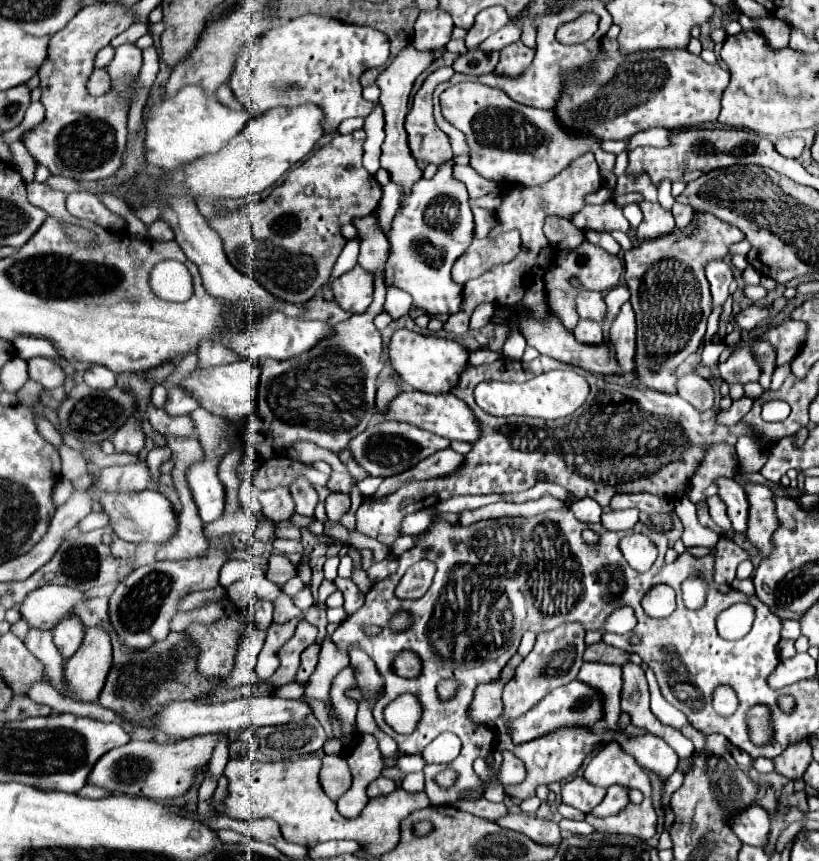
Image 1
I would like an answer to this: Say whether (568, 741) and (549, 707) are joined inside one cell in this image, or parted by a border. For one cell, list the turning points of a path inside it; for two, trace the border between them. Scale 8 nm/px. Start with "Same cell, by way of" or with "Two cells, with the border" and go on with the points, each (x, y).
Two cells, with the border (507, 731), (514, 744), (522, 745), (561, 730), (591, 729)

